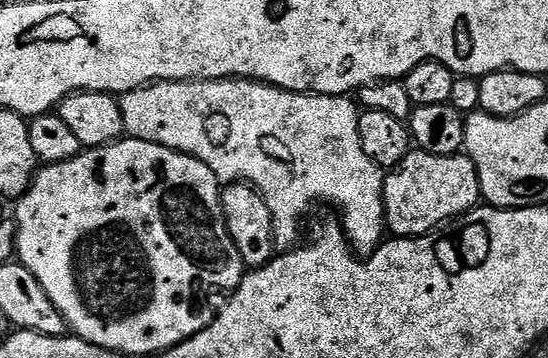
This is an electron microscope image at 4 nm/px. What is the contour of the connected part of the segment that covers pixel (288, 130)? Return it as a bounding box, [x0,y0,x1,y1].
[121,79,385,259]

